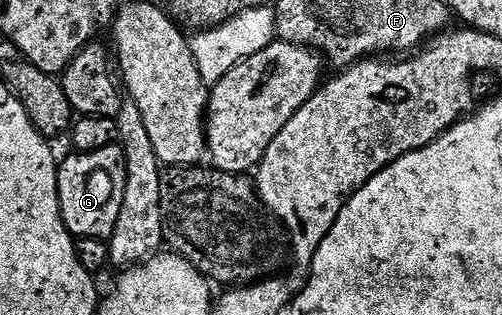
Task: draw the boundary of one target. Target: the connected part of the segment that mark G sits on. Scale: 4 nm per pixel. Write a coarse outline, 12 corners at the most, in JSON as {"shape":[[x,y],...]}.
{"shape":[[122,145],[58,162],[72,237],[110,238],[125,199]]}

